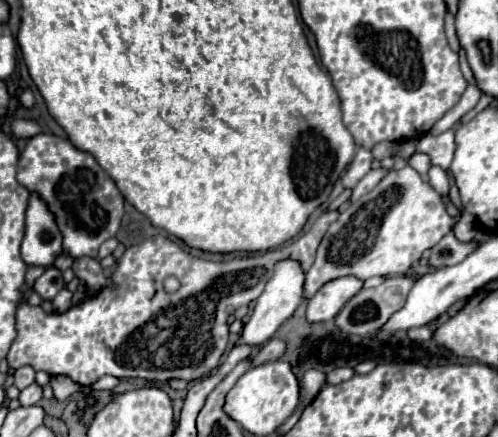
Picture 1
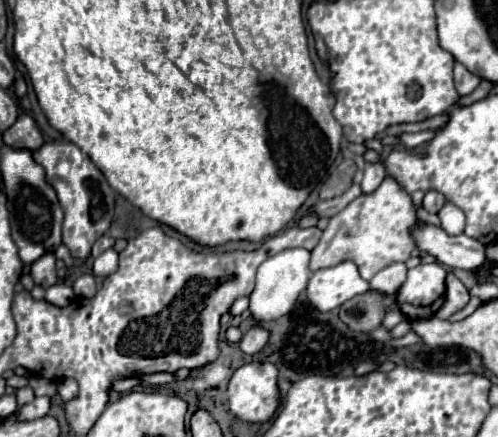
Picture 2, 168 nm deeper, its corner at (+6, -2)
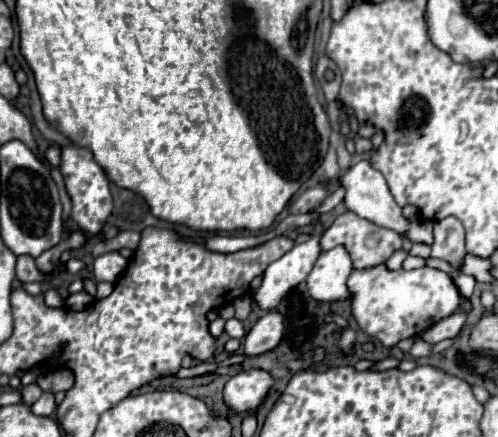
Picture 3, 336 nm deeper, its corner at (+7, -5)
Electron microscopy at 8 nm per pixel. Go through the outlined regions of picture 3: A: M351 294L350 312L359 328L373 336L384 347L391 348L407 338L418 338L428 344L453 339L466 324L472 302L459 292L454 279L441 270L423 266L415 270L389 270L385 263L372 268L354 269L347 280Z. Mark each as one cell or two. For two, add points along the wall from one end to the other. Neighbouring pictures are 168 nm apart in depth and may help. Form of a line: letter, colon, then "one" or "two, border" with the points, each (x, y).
A: two, border (467, 315), (460, 309), (453, 312), (433, 323), (416, 337)

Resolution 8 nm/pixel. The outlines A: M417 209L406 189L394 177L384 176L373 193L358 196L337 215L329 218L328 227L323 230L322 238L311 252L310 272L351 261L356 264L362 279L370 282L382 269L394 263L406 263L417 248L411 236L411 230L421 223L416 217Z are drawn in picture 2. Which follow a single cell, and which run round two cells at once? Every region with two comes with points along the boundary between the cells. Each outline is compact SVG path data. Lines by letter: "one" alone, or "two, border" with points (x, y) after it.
A: one

